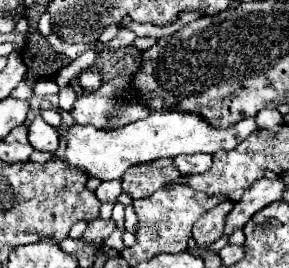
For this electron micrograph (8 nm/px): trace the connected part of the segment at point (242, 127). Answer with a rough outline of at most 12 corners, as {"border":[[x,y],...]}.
{"border":[[174,110],[114,130],[80,124],[58,132],[52,160],[104,182],[130,166],[234,150],[254,118],[212,128]]}

